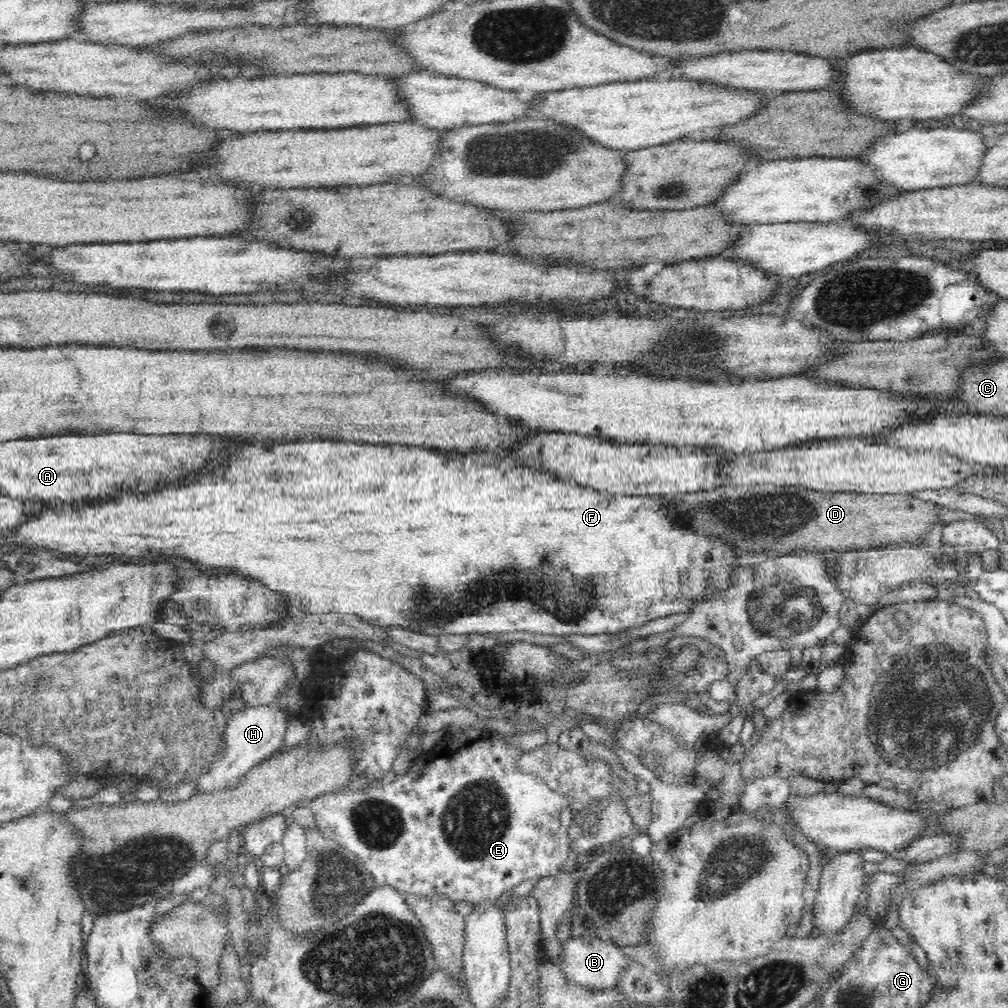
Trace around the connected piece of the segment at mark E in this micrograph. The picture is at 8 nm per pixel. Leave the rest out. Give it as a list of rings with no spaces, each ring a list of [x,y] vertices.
[[[490,726],[484,728],[456,728],[450,727],[444,730],[444,736],[440,738],[436,746],[426,753],[419,753],[412,766],[404,776],[398,776],[390,784],[380,785],[374,783],[366,789],[352,788],[348,792],[332,790],[316,796],[310,800],[310,806],[314,813],[315,824],[321,829],[323,835],[337,842],[338,845],[356,855],[365,864],[372,875],[376,886],[388,885],[403,894],[422,894],[429,896],[432,892],[448,894],[454,902],[471,902],[473,905],[482,900],[494,900],[501,896],[507,897],[508,893],[524,880],[536,878],[536,876],[556,876],[560,868],[566,863],[568,849],[568,829],[573,824],[573,812],[570,810],[570,798],[548,787],[544,779],[538,777],[535,772],[526,772],[521,768],[520,758],[524,750],[520,747],[510,746],[504,742],[504,738],[496,734]]]

